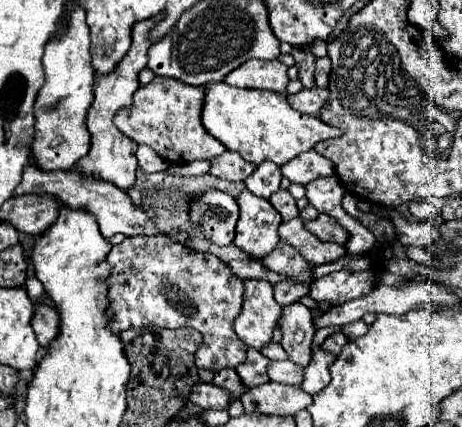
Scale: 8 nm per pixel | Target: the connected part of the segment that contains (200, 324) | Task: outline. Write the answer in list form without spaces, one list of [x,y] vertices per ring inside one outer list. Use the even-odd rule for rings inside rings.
[[[124,239],[120,245],[112,247],[112,251],[110,251],[110,255],[108,255],[108,263],[114,265],[112,275],[110,275],[110,279],[108,279],[108,297],[110,297],[110,301],[112,301],[112,313],[114,313],[112,327],[114,327],[116,333],[126,331],[126,329],[130,329],[130,327],[164,327],[164,329],[192,327],[192,329],[200,331],[202,337],[204,337],[202,345],[200,345],[198,351],[196,351],[196,367],[198,367],[198,369],[208,369],[208,371],[214,371],[214,373],[216,373],[216,371],[220,371],[220,369],[236,367],[238,363],[242,363],[248,347],[246,347],[244,343],[240,343],[240,339],[234,335],[232,325],[234,325],[234,319],[238,317],[238,311],[242,309],[242,291],[244,291],[244,285],[242,285],[242,281],[232,273],[232,269],[230,269],[224,261],[220,261],[218,257],[214,257],[214,255],[210,255],[210,253],[204,255],[204,253],[194,253],[194,251],[182,251],[182,247],[178,247],[178,243],[172,243],[172,245],[170,245],[168,239]]]

